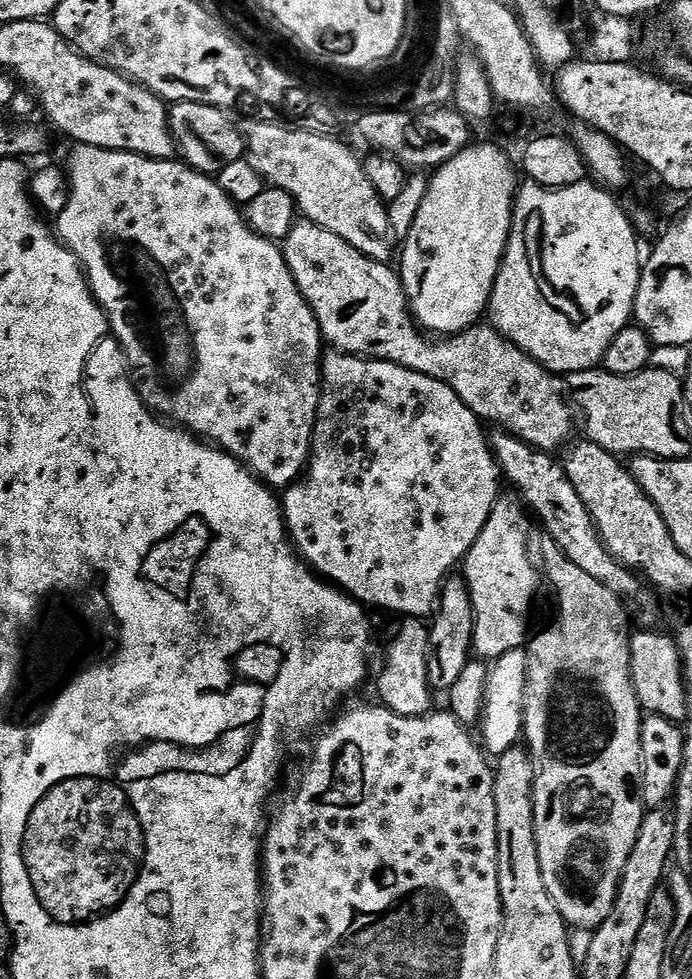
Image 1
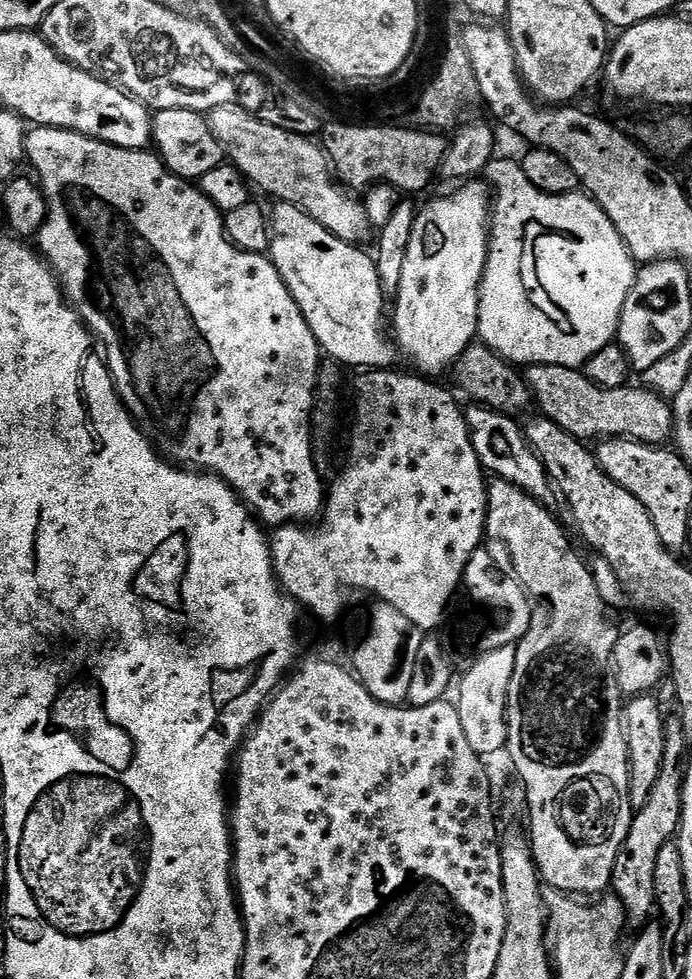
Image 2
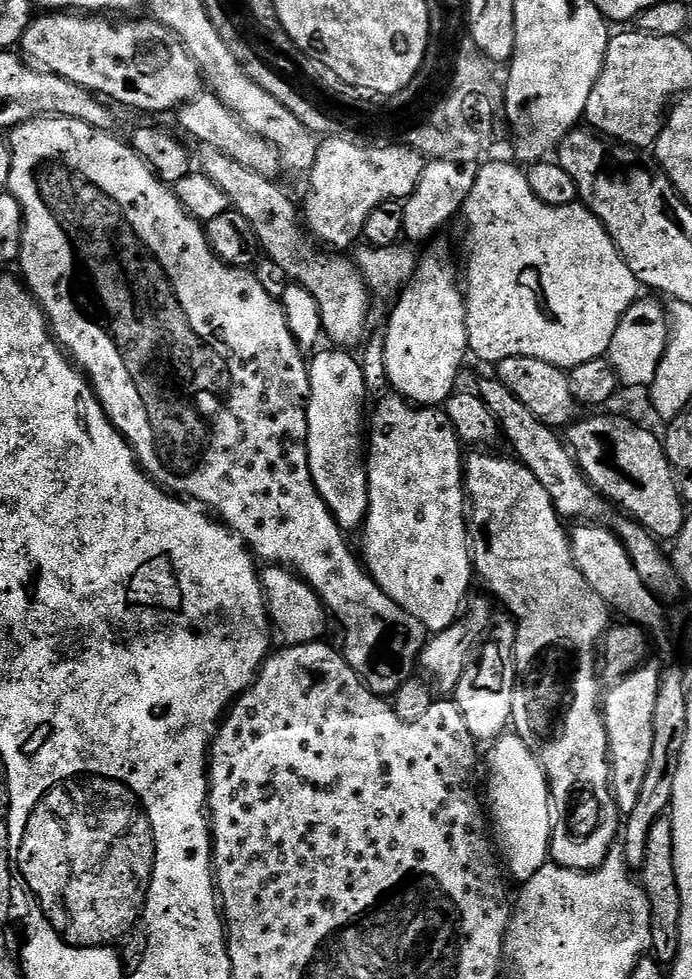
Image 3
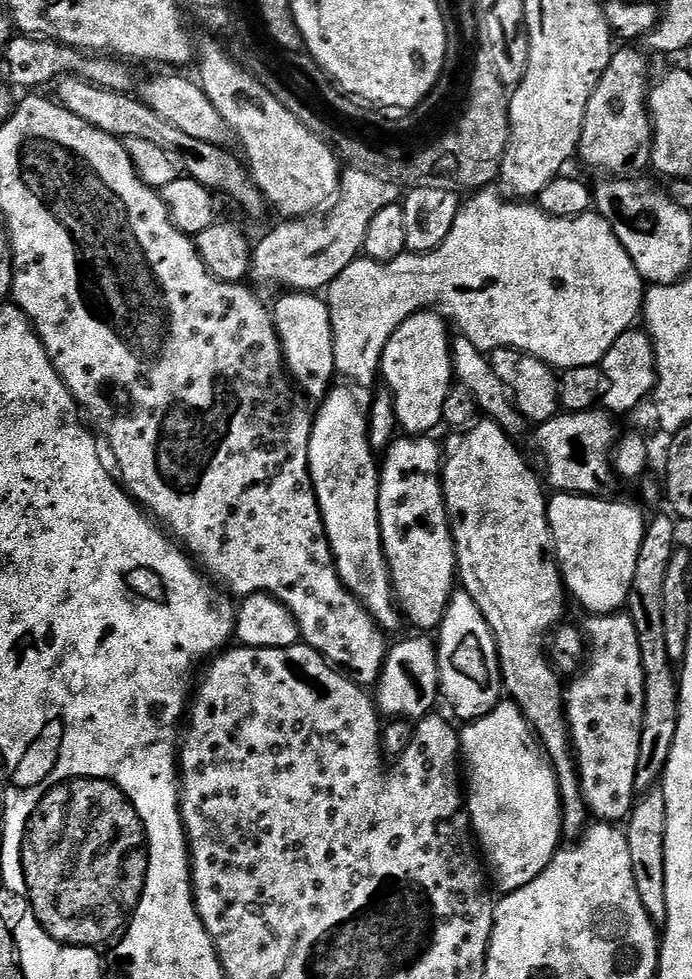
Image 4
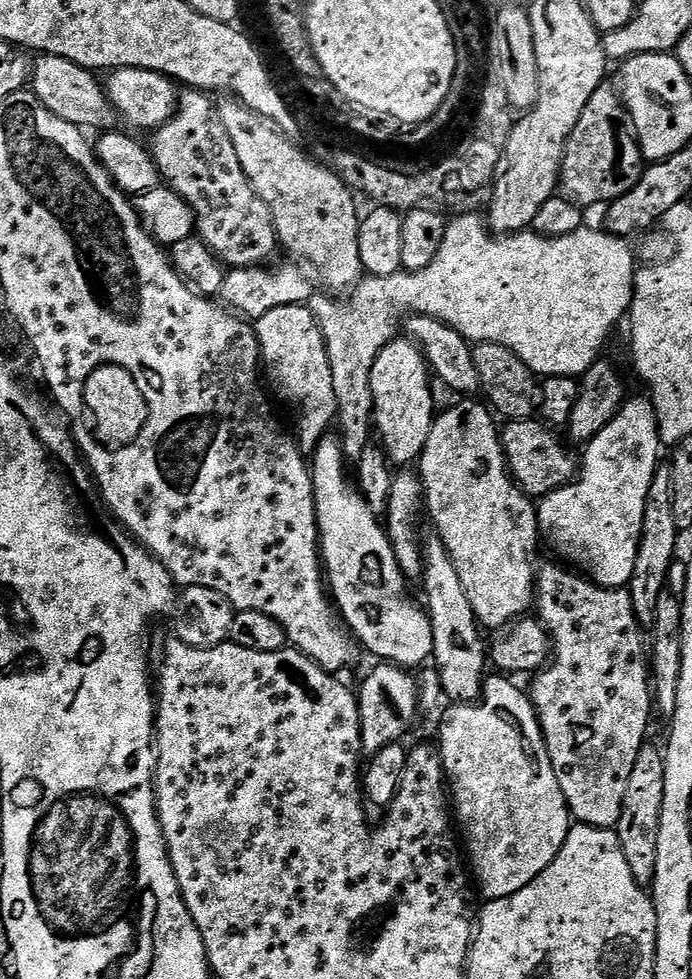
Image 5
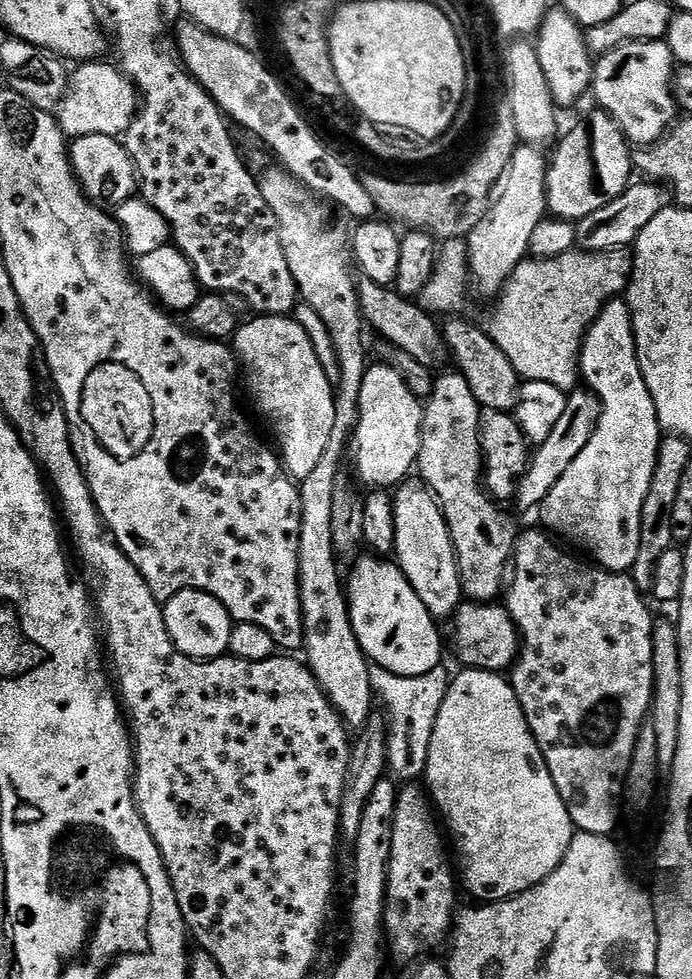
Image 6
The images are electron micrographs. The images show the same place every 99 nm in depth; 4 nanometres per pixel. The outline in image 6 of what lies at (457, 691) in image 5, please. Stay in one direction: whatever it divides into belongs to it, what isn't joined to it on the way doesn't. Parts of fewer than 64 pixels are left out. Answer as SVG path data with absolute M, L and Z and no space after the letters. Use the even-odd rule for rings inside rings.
M412 483L397 487L394 492L394 560L414 588L414 593L421 598L426 610L436 618L448 618L461 604L464 596L464 588L460 585L460 571L456 565L456 551L452 545L452 531L448 529L448 523L435 496L427 487Z

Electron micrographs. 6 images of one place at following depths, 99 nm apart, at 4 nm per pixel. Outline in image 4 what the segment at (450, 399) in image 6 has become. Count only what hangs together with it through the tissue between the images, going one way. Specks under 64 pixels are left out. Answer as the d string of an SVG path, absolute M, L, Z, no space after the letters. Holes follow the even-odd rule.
M480 418L471 426L463 430L456 430L451 433L452 437L448 441L443 441L442 444L442 467L440 470L440 485L444 487L444 505L448 511L448 525L452 528L452 541L456 547L456 570L458 573L459 583L462 585L463 591L470 594L470 598L474 598L474 602L478 602L478 610L482 610L482 618L486 618L486 622L490 626L490 630L496 635L496 652L500 655L500 675L502 677L502 688L505 693L508 692L511 699L520 708L520 712L528 720L533 732L536 734L537 741L542 745L543 751L546 753L547 759L550 761L555 773L557 781L560 785L560 815L562 817L562 832L565 837L576 838L585 831L586 825L590 820L588 811L588 803L584 800L584 795L580 789L580 774L576 766L576 757L572 747L572 741L568 735L568 718L566 715L566 705L564 702L565 685L560 685L560 676L555 667L550 663L549 657L546 655L546 644L544 648L544 635L559 622L564 616L564 596L566 600L566 589L564 587L564 577L560 574L560 566L556 563L555 555L550 551L552 543L552 531L548 525L548 501L549 497L544 496L546 493L545 485L542 483L541 477L534 469L528 465L528 460L522 453L516 449L517 441L513 437L508 436L502 430L502 426L495 424L490 418Z

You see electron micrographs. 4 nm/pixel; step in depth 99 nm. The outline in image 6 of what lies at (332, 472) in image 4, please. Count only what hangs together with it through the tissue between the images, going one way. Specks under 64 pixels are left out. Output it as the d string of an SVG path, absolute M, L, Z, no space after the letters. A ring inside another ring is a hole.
M366 554L359 557L352 567L350 578L346 580L348 612L365 656L373 665L399 677L429 677L443 663L442 638L435 617L414 593L399 565Z

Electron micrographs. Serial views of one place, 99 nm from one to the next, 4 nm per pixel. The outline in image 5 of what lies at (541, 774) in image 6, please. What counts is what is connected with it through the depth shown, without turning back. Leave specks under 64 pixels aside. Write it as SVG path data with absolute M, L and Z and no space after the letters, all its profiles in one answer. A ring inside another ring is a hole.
M504 674L489 675L479 700L452 706L440 728L438 741L454 816L466 845L466 856L479 895L481 892L485 901L505 900L518 894L522 886L530 886L530 882L554 862L558 850L562 850L566 842L570 827L568 804L552 769L548 747L544 745L544 732L529 693L508 680L511 679Z

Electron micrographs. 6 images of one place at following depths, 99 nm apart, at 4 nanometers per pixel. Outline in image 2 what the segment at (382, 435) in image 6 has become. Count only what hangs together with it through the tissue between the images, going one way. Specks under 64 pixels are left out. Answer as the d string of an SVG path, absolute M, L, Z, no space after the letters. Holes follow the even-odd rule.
M473 178L461 183L449 196L442 196L438 200L432 200L423 209L416 213L414 230L410 234L410 246L406 250L406 262L402 262L402 278L394 297L396 303L396 332L394 328L394 340L399 351L404 352L416 363L415 371L420 374L432 374L428 372L440 372L443 368L451 369L460 356L477 339L480 327L478 326L478 314L480 313L480 283L484 277L484 267L488 257L488 237L490 235L490 188L487 183Z

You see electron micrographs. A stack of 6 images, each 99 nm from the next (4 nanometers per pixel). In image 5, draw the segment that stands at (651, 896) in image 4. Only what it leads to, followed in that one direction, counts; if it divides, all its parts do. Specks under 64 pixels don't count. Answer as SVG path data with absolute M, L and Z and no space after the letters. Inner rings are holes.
M652 742L640 747L638 762L630 773L630 782L626 785L626 798L622 798L622 814L615 826L618 842L622 842L622 854L630 862L630 874L640 887L651 889L658 870L658 834L662 830L662 802L666 794L666 762L664 752L656 749Z

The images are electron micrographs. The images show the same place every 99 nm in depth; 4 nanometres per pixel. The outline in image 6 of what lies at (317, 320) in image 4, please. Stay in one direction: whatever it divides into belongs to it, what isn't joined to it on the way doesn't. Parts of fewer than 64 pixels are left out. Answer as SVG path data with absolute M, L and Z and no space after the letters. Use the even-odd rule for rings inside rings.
M257 315L256 320L241 323L234 333L234 351L242 365L242 380L248 383L248 392L256 403L256 408L268 419L272 432L276 435L275 447L278 449L280 461L293 480L305 480L317 463L334 431L336 414L336 394L333 381L329 380L326 370L322 370L322 362L318 362L318 354L310 342L310 334L302 330L302 326L291 315L265 316Z

